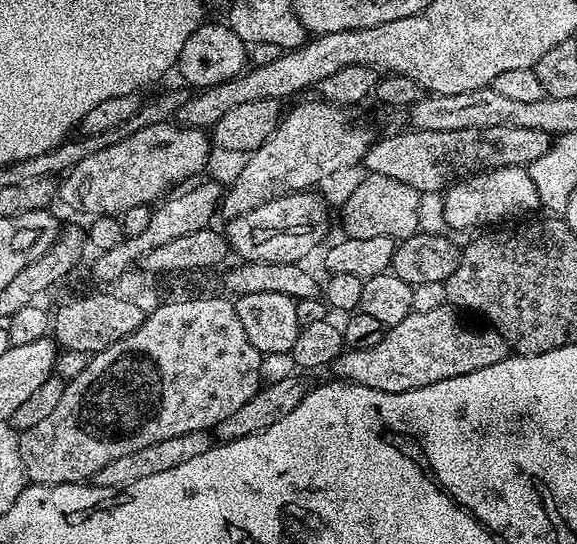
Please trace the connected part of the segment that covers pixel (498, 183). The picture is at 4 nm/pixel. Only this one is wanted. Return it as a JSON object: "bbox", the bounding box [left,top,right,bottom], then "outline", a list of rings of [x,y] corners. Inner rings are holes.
{"bbox":[443,165,540,230],"outline":[[[519,165],[481,171],[466,177],[454,185],[448,186],[443,194],[443,211],[446,223],[451,230],[482,229],[505,221],[508,217],[523,216],[526,211],[540,205],[540,196],[534,187],[534,179],[530,179],[527,168]]]}

